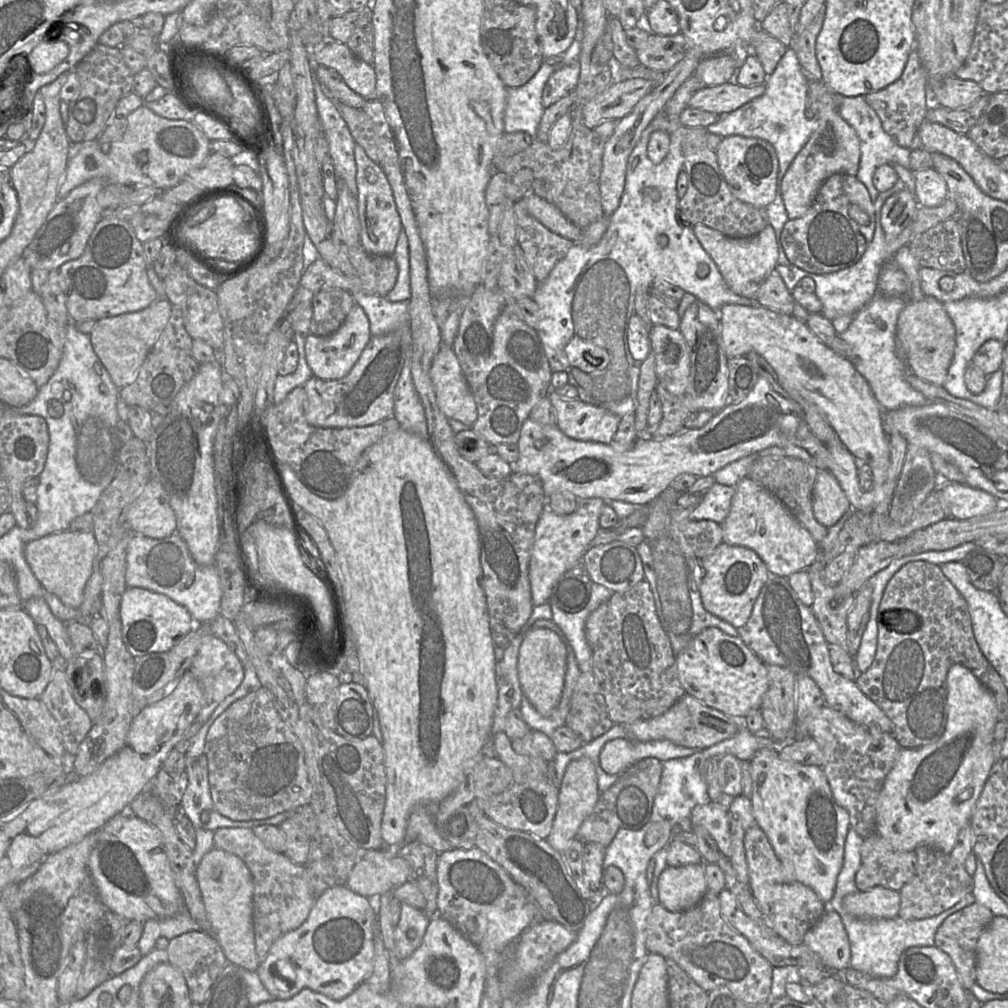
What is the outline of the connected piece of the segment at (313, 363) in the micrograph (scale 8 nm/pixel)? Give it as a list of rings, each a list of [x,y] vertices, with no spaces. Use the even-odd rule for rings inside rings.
[[[359,305],[352,308],[336,332],[327,336],[308,335],[305,341],[305,358],[313,376],[324,380],[337,380],[346,376],[358,361],[372,336],[368,317]]]

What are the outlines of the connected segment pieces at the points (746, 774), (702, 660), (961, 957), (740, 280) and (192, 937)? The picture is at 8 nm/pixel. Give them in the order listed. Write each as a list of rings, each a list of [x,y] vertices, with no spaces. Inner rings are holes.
[[[762,749],[744,763],[742,785],[741,796],[751,802],[755,826],[766,834],[786,869],[788,879],[812,889],[824,904],[830,902],[835,894],[837,877],[843,865],[845,840],[851,826],[849,815],[836,803],[822,768],[787,762],[779,758],[777,751]]]
[[[706,628],[695,636],[687,648],[676,655],[676,665],[679,681],[687,695],[732,718],[744,718],[750,712],[760,710],[768,690],[767,664],[740,637],[729,636],[717,628]]]
[[[974,903],[947,917],[936,931],[934,947],[950,957],[965,990],[969,991],[976,983],[977,943],[982,932],[993,918],[994,916],[988,908]]]
[[[696,224],[693,232],[706,253],[717,265],[725,283],[735,294],[754,300],[765,279],[778,265],[781,250],[777,232],[768,225],[750,238],[730,238],[705,225]]]
[[[189,931],[172,938],[167,946],[168,962],[185,977],[191,1000],[201,1006],[210,989],[222,973],[228,961],[221,945],[211,934],[204,931]]]

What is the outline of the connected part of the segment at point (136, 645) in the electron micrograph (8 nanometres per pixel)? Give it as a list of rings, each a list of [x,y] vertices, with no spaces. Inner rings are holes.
[[[127,587],[120,600],[119,614],[123,643],[134,657],[170,650],[201,623],[192,618],[186,607],[168,596],[137,587]]]

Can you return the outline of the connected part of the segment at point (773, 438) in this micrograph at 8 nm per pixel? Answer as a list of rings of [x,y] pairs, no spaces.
[[[759,378],[753,390],[747,395],[747,397],[737,404],[728,404],[722,410],[716,412],[710,421],[699,429],[690,428],[681,433],[663,438],[663,439],[649,439],[649,438],[638,438],[634,441],[630,448],[618,451],[614,449],[611,444],[603,444],[590,441],[580,441],[572,439],[566,436],[563,432],[559,430],[555,425],[543,425],[537,423],[530,418],[528,418],[521,429],[520,438],[517,443],[519,450],[519,458],[517,461],[511,464],[512,474],[530,474],[537,476],[543,486],[543,490],[547,498],[549,498],[554,493],[559,492],[569,492],[575,495],[579,499],[589,499],[589,498],[600,498],[605,501],[620,500],[624,502],[629,502],[635,505],[649,504],[659,497],[666,489],[670,487],[671,482],[681,474],[693,474],[697,477],[711,476],[716,471],[725,467],[726,465],[743,458],[748,455],[755,454],[761,450],[769,447],[777,446],[784,447],[788,441],[790,441],[796,434],[800,422],[802,421],[803,409],[801,406],[792,400],[791,398],[786,398],[781,394],[775,392],[770,384],[770,382],[765,378]]]

